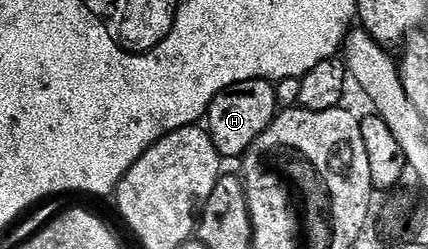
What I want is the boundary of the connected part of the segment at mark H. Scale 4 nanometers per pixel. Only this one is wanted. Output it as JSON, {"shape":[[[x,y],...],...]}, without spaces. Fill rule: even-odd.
{"shape":[[[265,78],[243,80],[213,97],[207,115],[207,129],[222,159],[240,159],[259,140],[261,133],[279,113],[277,87]]]}

